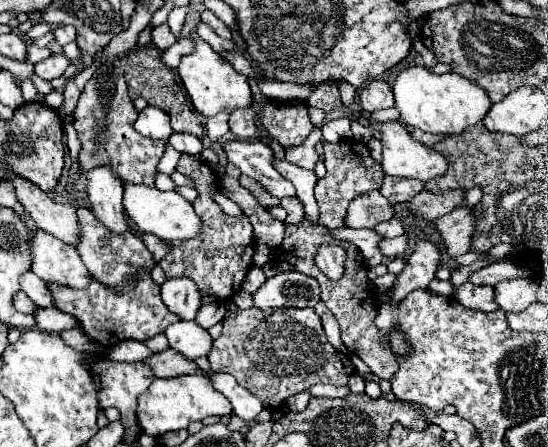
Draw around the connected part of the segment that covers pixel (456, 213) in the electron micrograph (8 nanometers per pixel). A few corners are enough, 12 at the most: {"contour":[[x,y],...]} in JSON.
{"contour":[[456,208],[434,222],[446,252],[470,252],[476,220]]}

